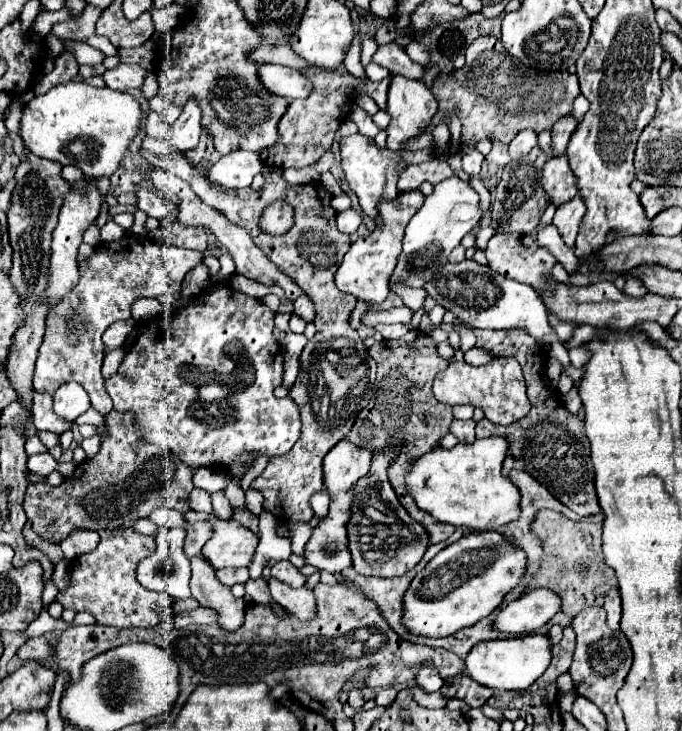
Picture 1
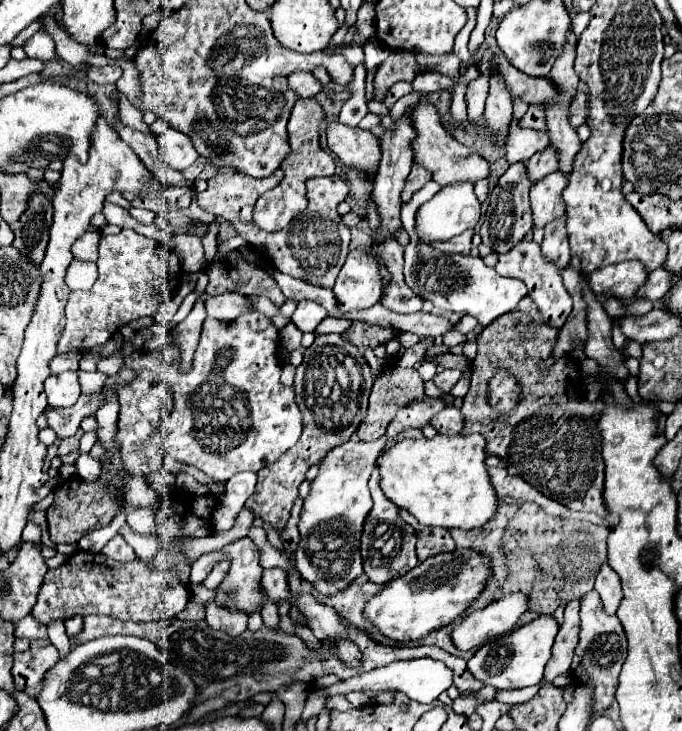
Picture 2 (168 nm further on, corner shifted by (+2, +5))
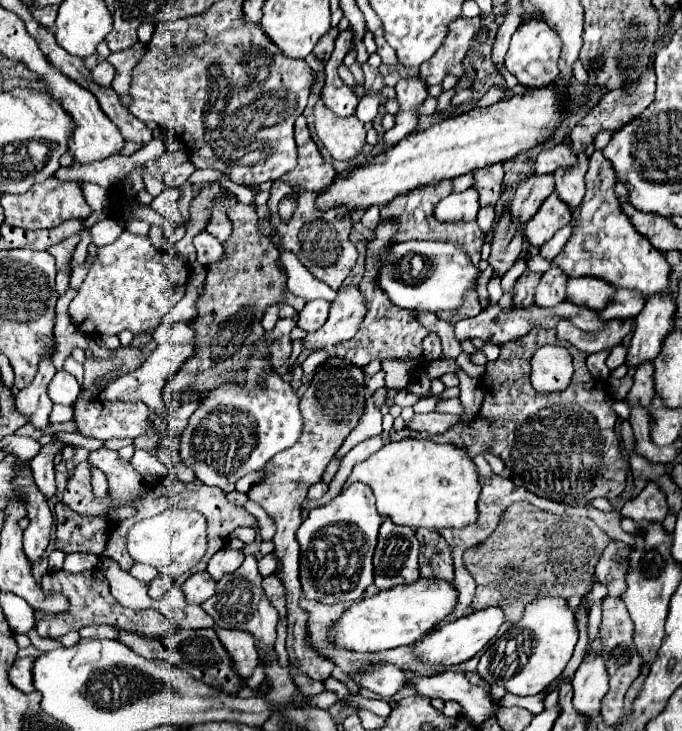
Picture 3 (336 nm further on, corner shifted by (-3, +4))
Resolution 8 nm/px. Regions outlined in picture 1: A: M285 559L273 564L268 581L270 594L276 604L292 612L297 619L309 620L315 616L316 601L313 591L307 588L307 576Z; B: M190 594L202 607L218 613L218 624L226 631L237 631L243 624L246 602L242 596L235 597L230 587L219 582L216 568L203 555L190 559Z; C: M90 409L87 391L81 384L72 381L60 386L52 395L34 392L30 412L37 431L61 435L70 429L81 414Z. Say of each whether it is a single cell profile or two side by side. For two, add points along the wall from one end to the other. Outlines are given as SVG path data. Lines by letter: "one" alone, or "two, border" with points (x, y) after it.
A: two, border (271, 577), (288, 583), (292, 587), (305, 584)
B: one
C: two, border (52, 395), (52, 410), (70, 426)

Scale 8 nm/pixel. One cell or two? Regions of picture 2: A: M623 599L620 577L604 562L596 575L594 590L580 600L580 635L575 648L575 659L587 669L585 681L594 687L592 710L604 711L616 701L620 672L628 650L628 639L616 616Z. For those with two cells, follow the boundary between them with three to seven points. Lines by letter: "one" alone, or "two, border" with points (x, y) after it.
A: two, border (593, 590), (598, 594), (603, 608), (609, 614), (615, 615)

